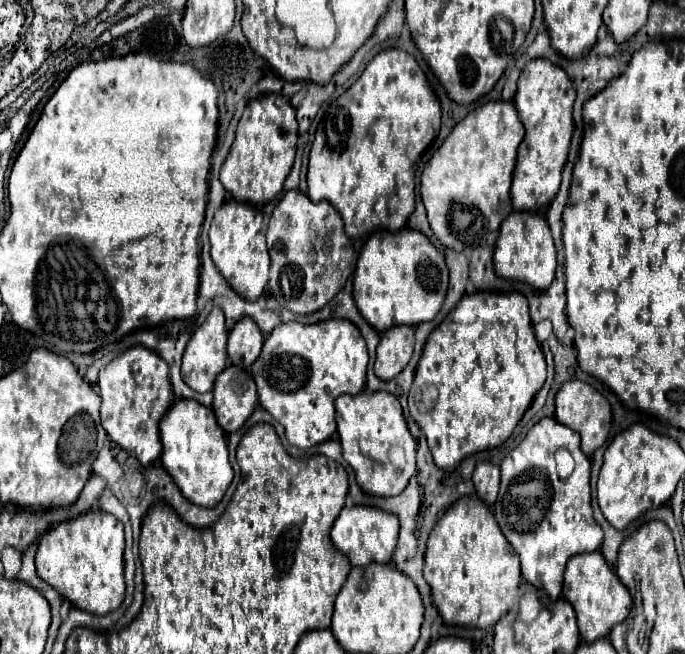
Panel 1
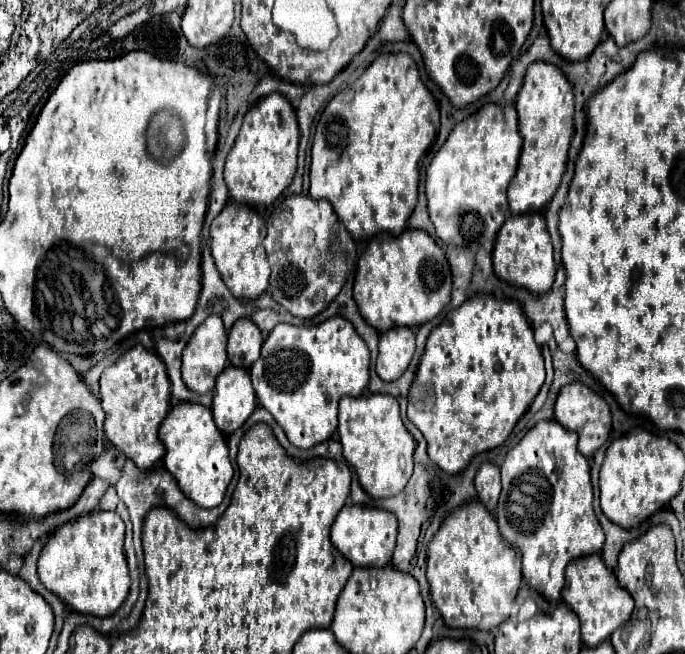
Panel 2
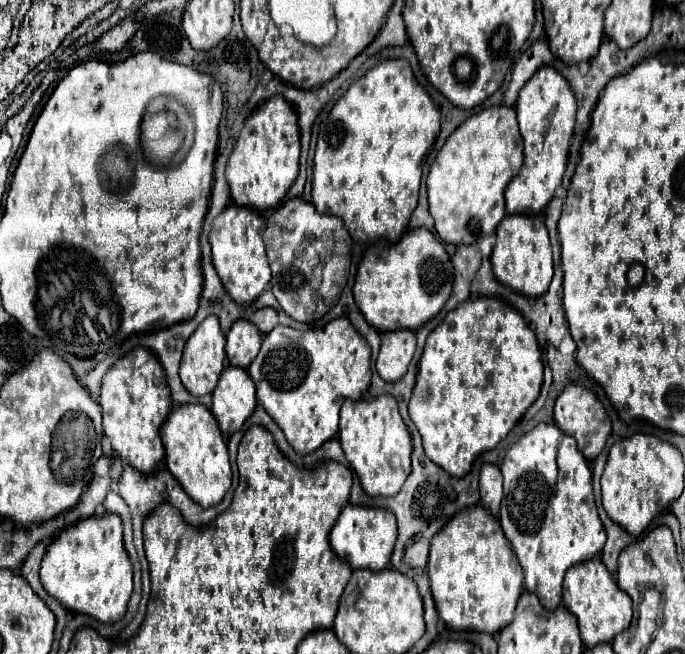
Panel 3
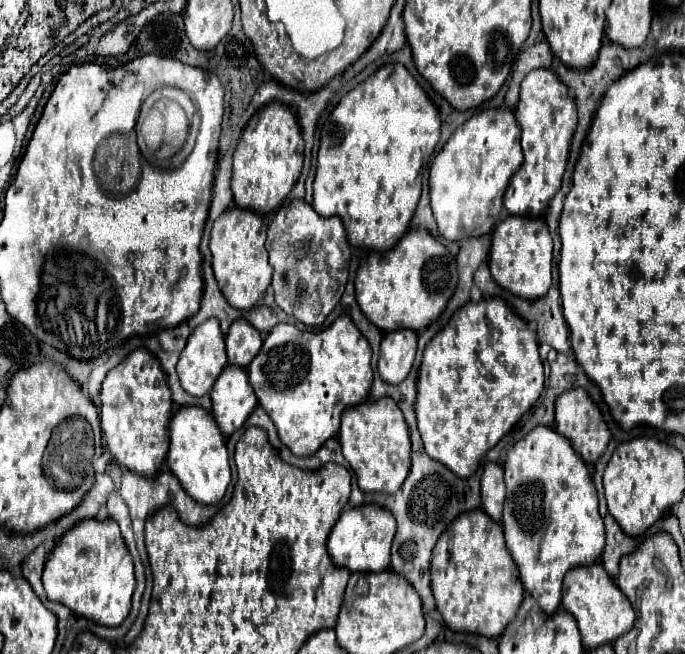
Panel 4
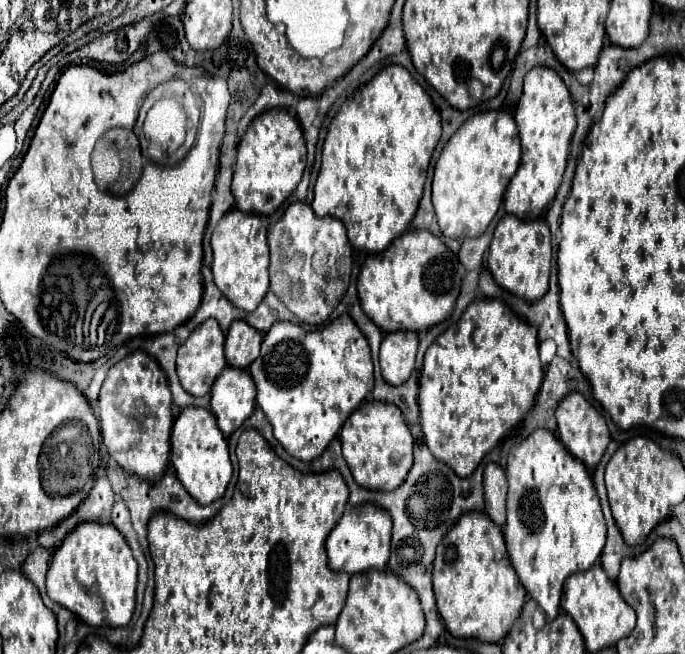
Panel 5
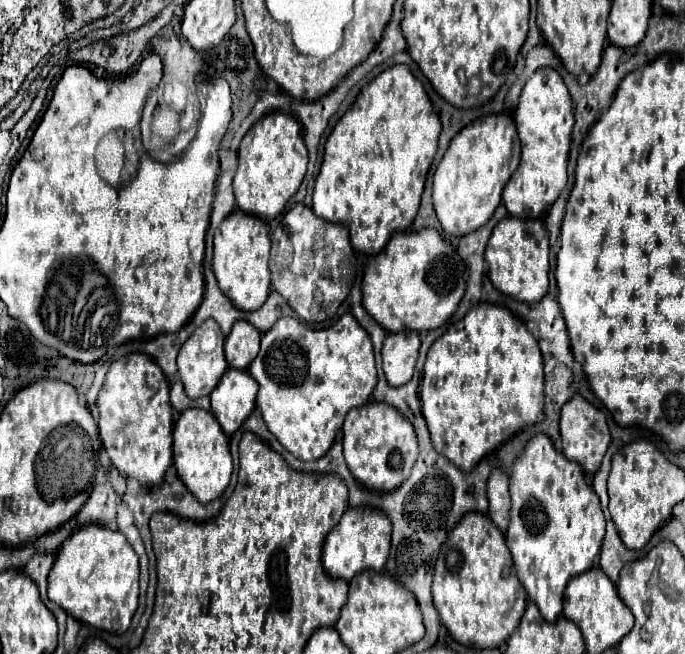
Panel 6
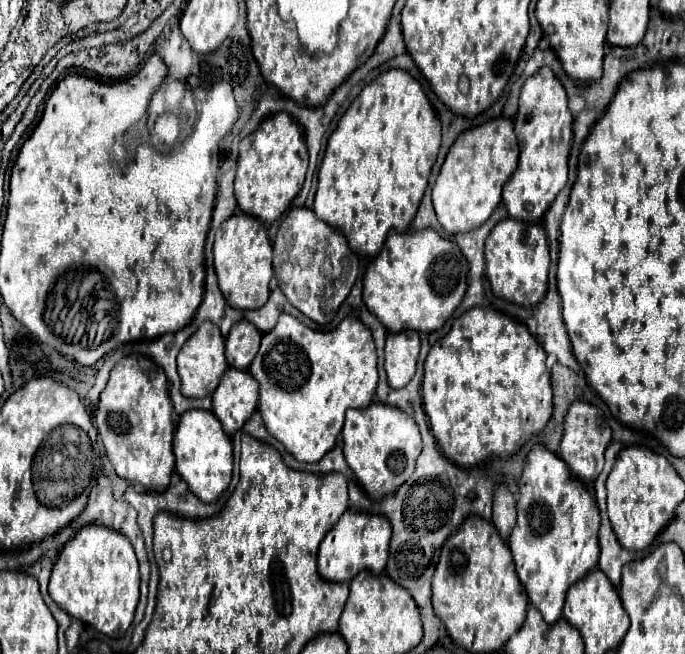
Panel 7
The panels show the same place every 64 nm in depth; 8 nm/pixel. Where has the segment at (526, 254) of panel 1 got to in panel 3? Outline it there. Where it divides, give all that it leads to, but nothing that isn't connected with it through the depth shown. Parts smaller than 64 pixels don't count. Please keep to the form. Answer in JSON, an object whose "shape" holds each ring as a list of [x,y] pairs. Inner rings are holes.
{"shape":[[[520,214],[506,216],[496,230],[496,244],[490,260],[494,276],[502,284],[526,296],[542,296],[548,290],[554,274],[550,238],[544,220],[540,216],[520,216]]]}

